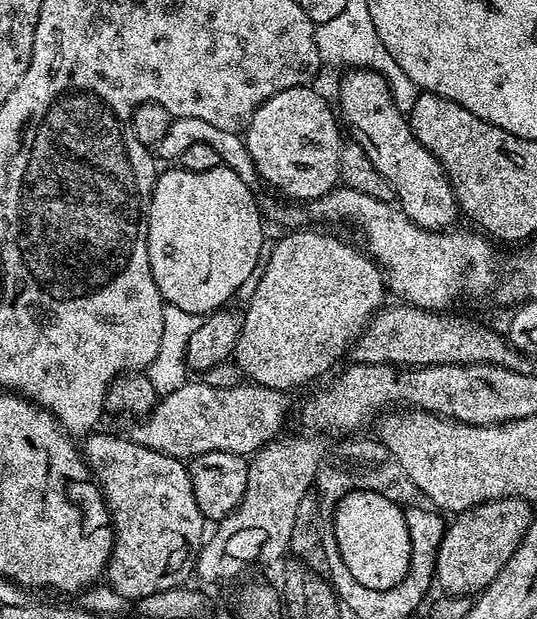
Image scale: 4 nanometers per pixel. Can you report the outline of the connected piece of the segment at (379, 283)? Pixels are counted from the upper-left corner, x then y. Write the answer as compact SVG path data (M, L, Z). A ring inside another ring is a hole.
M300 227L285 232L288 234L273 247L272 254L270 249L262 272L251 286L252 298L248 301L248 310L242 313L234 354L234 362L249 382L271 389L293 391L299 385L322 376L343 353L345 356L352 349L372 318L385 308L383 269L363 248L355 249L350 242L332 233L323 233L320 229L323 228Z

